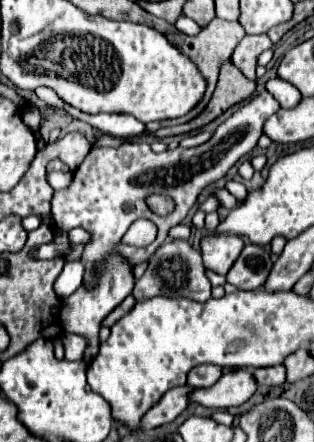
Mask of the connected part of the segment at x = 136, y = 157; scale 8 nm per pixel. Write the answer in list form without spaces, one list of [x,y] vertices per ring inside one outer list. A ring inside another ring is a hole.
[[[264,90],[248,104],[244,104],[238,112],[234,112],[224,124],[220,124],[214,136],[202,146],[190,150],[176,148],[162,154],[152,152],[146,142],[126,142],[118,148],[92,148],[80,168],[74,172],[70,186],[54,192],[52,196],[56,228],[72,230],[80,226],[90,234],[90,242],[86,244],[82,256],[82,262],[86,266],[84,284],[92,284],[92,280],[96,280],[96,264],[102,262],[112,248],[118,248],[124,256],[128,256],[134,266],[148,260],[156,252],[156,248],[166,242],[168,230],[186,218],[200,192],[208,184],[226,176],[226,172],[256,146],[258,138],[262,136],[264,122],[278,110],[280,104],[276,104],[272,94]],[[152,194],[170,196],[174,200],[174,210],[166,216],[154,214],[146,204],[146,198]],[[138,218],[148,218],[158,228],[156,240],[144,248],[122,244],[122,236]]]

